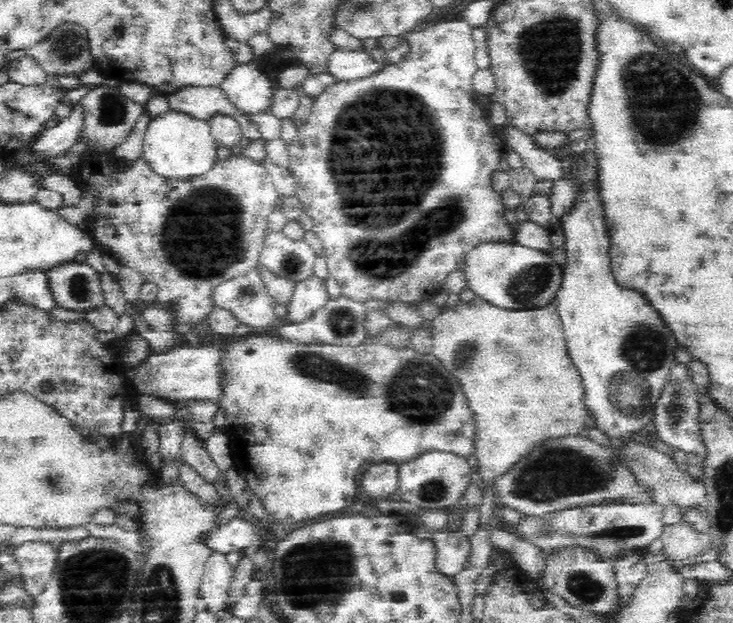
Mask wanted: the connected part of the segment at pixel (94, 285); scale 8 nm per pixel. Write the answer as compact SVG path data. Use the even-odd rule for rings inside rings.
M69 261L47 275L52 299L60 308L86 313L104 305L100 274L88 264Z

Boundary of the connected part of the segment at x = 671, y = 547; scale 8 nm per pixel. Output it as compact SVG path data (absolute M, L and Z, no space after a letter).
M686 521L677 524L664 523L660 538L665 560L686 567L698 562L705 549L712 546L709 533L694 530Z

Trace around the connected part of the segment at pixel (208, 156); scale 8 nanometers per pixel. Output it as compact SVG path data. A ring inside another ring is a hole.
M170 109L151 118L144 134L143 156L154 172L168 178L187 178L208 172L217 160L219 147L212 137L207 120Z

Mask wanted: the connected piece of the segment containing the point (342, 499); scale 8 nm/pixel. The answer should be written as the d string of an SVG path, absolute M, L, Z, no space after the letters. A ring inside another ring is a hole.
M254 331L252 336L240 336L238 340L230 342L220 349L220 383L222 392L218 398L218 406L226 410L228 425L223 427L234 454L234 466L244 472L248 487L260 498L264 510L282 524L298 524L304 520L314 520L323 514L338 513L338 510L350 506L358 499L358 485L356 482L361 477L362 464L366 460L373 463L390 461L401 464L416 455L430 451L454 452L460 456L468 457L474 453L474 419L468 407L468 399L460 392L458 380L434 356L420 354L410 346L392 346L366 342L358 346L337 344L306 344L292 341L269 331Z

